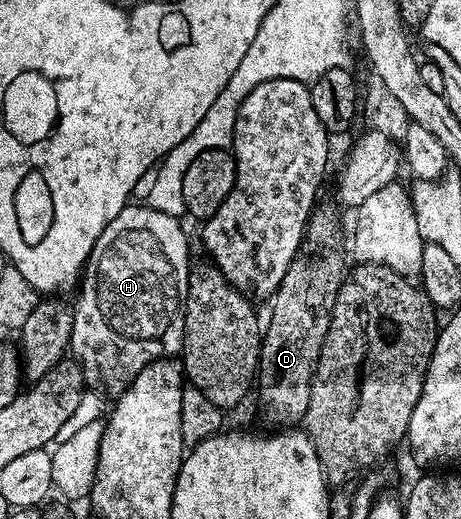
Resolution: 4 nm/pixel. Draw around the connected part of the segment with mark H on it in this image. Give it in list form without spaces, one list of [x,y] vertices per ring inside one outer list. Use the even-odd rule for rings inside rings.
[[[129,204],[106,224],[102,236],[93,244],[92,257],[86,263],[78,286],[80,299],[74,302],[70,343],[71,357],[79,362],[87,389],[98,390],[105,396],[119,396],[142,368],[159,358],[181,353],[190,261],[188,238],[180,225],[181,219],[166,216],[166,212],[151,210],[146,204]]]

